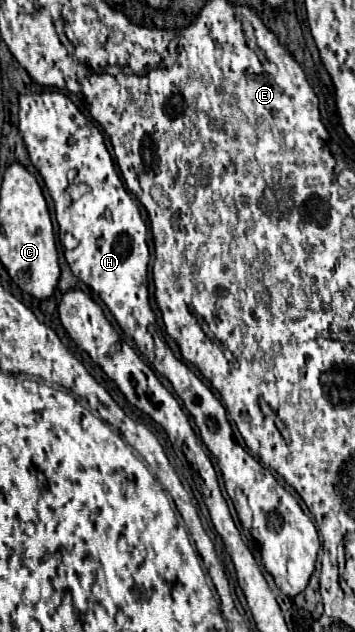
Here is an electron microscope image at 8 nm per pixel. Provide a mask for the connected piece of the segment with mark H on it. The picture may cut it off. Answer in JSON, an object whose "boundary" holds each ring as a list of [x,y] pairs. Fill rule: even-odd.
{"boundary":[[[49,91],[49,93],[35,93],[35,95],[21,95],[19,97],[19,131],[23,133],[31,163],[41,173],[53,203],[55,203],[55,217],[59,223],[59,239],[65,249],[65,259],[71,271],[91,289],[95,291],[101,301],[109,307],[113,317],[117,319],[119,327],[127,337],[135,341],[139,351],[149,359],[155,361],[153,353],[153,337],[149,333],[149,325],[155,323],[155,311],[149,301],[149,247],[147,247],[147,227],[137,207],[133,195],[125,189],[115,163],[103,143],[103,135],[95,125],[91,125],[85,115],[75,107],[75,103],[65,97],[63,93]],[[89,127],[89,135],[79,137],[79,129]],[[105,211],[111,211],[111,219],[105,219]]]}

